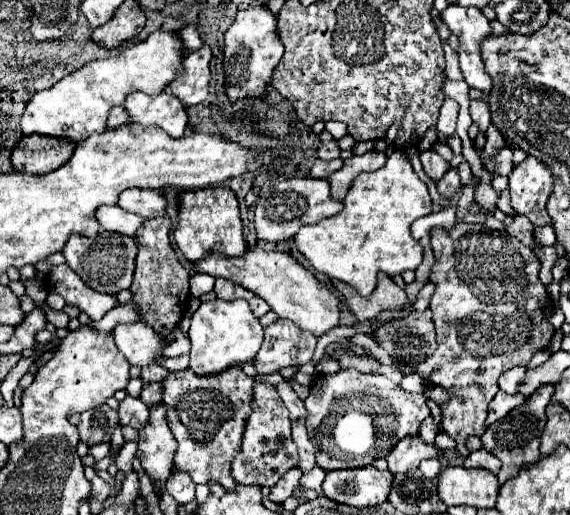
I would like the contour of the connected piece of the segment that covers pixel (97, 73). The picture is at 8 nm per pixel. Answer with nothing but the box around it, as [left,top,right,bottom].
[22,29,184,141]

